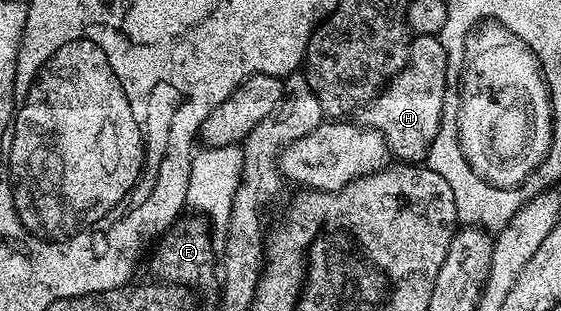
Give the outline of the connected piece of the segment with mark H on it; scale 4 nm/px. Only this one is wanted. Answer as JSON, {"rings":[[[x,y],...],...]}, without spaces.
{"rings":[[[416,36],[405,68],[386,83],[370,103],[356,112],[356,122],[385,136],[385,144],[398,160],[424,164],[429,158],[431,141],[435,141],[435,133],[439,133],[448,64],[447,53],[438,36]]]}

